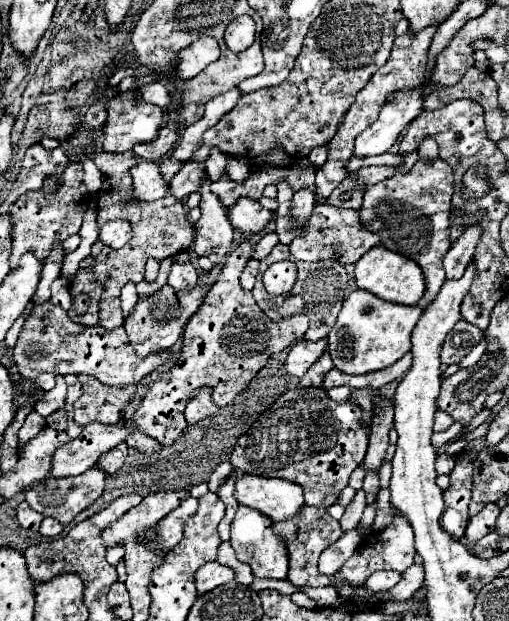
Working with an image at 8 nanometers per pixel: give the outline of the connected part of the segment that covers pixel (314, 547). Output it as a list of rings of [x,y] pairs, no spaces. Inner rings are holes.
[[[304,505],[302,513],[300,513],[300,521],[284,521],[284,523],[274,523],[272,531],[284,539],[286,543],[286,551],[288,551],[288,581],[296,587],[326,587],[330,583],[328,577],[318,573],[318,557],[320,553],[330,547],[334,541],[340,539],[342,535],[342,527],[338,521],[334,521],[326,509],[318,509],[318,507],[308,507]]]

